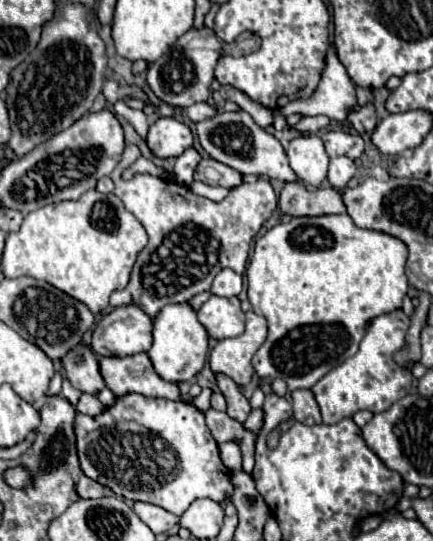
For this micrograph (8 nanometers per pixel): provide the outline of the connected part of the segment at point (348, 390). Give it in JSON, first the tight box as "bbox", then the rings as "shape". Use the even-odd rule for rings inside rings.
{"bbox":[315,309,411,423],"shape":[[[397,309],[387,315],[379,315],[369,323],[369,329],[359,345],[359,351],[339,367],[331,369],[315,387],[315,399],[321,407],[323,423],[337,423],[345,417],[353,417],[357,411],[381,413],[405,397],[411,389],[411,373],[393,361],[393,353],[405,345],[409,329],[409,317]]]}

